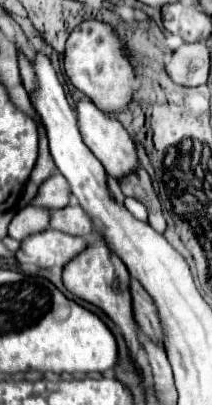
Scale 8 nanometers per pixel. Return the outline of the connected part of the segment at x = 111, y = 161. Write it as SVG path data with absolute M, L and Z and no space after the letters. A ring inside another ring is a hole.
M81 97L79 101L75 101L75 113L77 113L77 123L79 123L79 131L81 137L85 141L85 145L93 151L93 155L103 163L105 171L111 177L123 177L123 173L129 173L137 163L137 153L135 153L135 143L131 141L131 137L127 135L127 131L123 129L123 125L115 119L109 117L107 113L103 113L97 105L93 105L87 97Z

